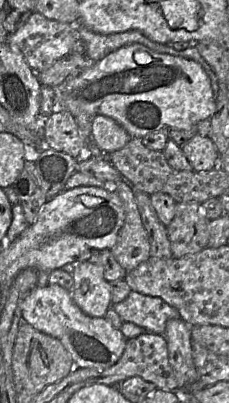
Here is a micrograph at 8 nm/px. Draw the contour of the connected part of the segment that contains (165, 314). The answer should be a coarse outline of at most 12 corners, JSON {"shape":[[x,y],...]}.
{"shape":[[132,291],[112,305],[124,323],[164,334],[180,318],[162,299]]}

